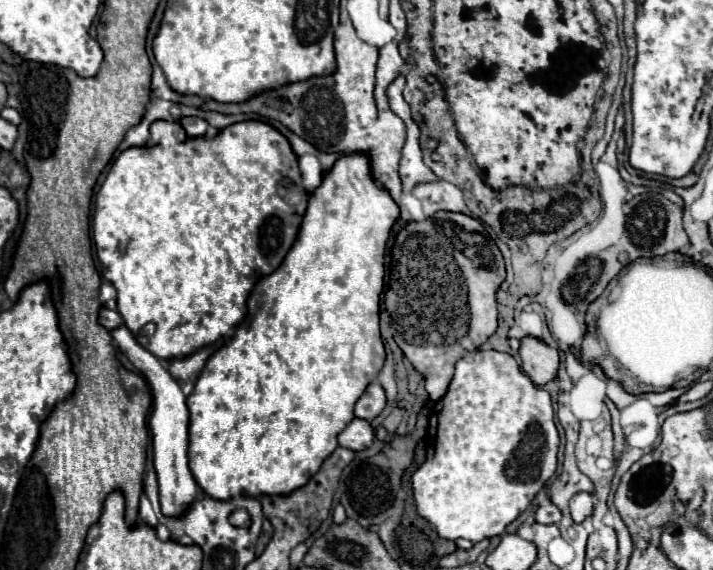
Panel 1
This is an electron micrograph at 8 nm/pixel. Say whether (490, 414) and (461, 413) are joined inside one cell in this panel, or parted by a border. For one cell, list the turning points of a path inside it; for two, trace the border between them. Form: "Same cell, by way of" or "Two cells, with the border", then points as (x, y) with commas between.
Same cell, by way of (476, 412)

